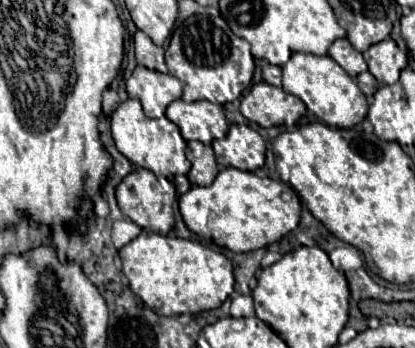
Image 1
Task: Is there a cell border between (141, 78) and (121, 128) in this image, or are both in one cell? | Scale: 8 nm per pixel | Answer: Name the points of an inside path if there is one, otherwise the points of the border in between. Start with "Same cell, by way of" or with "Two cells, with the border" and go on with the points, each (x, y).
Two cells, with the border (126, 98), (137, 98), (138, 100), (140, 100), (144, 114), (148, 116), (148, 118), (159, 119), (165, 115)

